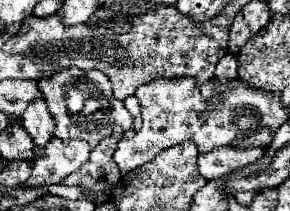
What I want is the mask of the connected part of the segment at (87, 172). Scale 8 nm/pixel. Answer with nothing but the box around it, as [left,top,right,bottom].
[62,136,121,192]

